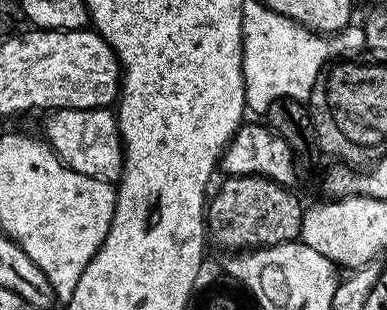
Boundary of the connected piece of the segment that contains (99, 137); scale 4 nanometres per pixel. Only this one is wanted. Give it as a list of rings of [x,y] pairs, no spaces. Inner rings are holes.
[[[57,108],[48,111],[46,116],[42,135],[61,163],[77,170],[77,174],[89,174],[108,182],[118,181],[123,174],[123,140],[119,136],[116,113],[111,108]]]

